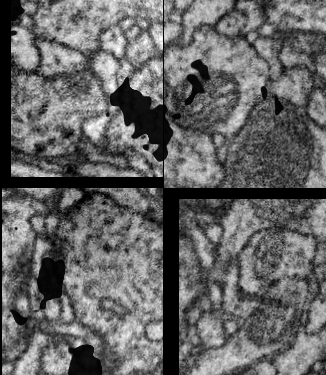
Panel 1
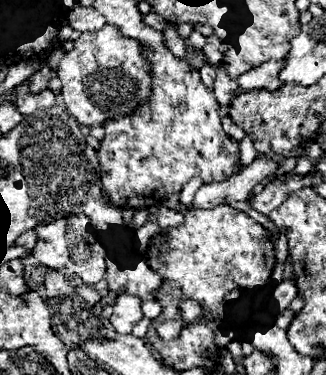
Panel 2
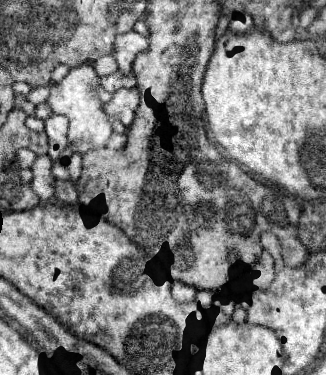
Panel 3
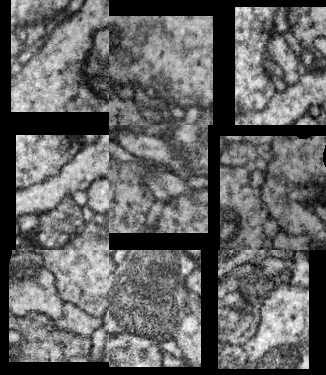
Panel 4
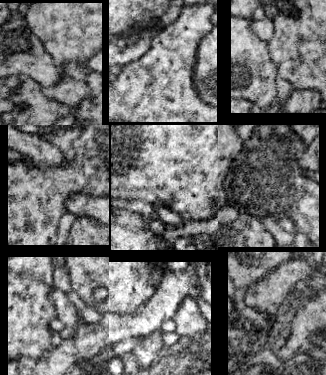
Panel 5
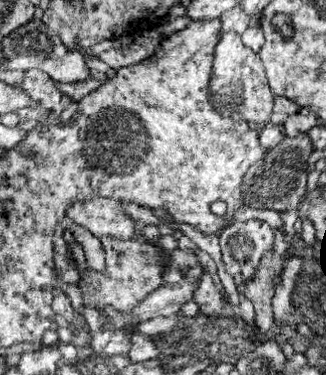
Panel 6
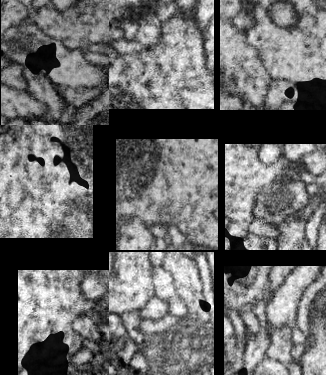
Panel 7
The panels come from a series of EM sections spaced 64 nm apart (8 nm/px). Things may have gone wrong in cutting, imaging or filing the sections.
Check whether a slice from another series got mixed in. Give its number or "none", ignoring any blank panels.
3

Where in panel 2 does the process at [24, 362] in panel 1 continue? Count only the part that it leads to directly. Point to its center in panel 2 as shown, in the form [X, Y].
[289, 368]

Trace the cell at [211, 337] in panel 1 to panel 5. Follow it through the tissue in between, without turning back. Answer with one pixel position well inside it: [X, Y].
[190, 321]

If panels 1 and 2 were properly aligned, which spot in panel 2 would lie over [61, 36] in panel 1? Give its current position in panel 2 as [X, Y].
[274, 49]

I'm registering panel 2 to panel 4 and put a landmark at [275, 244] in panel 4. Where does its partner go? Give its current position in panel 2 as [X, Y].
[52, 108]

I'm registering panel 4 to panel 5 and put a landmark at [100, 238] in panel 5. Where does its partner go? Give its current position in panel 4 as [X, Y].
[192, 225]

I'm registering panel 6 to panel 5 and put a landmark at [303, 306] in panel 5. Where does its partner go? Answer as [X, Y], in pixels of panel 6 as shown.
[293, 301]

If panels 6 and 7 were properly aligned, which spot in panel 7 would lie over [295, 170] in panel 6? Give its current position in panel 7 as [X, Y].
[298, 192]

